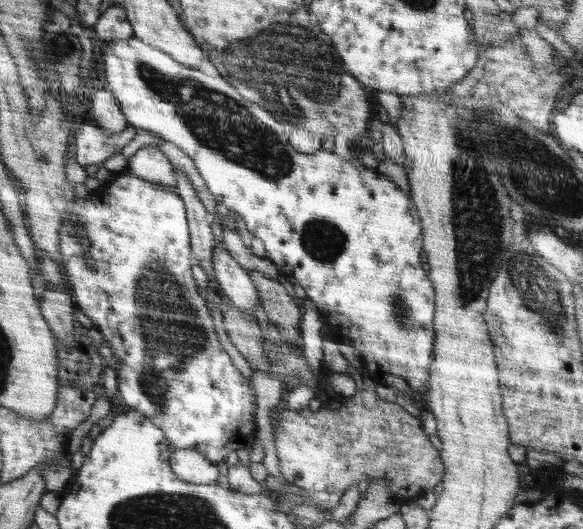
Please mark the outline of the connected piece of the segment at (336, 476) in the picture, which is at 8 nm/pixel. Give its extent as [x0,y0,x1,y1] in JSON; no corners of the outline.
[272,375,445,511]

